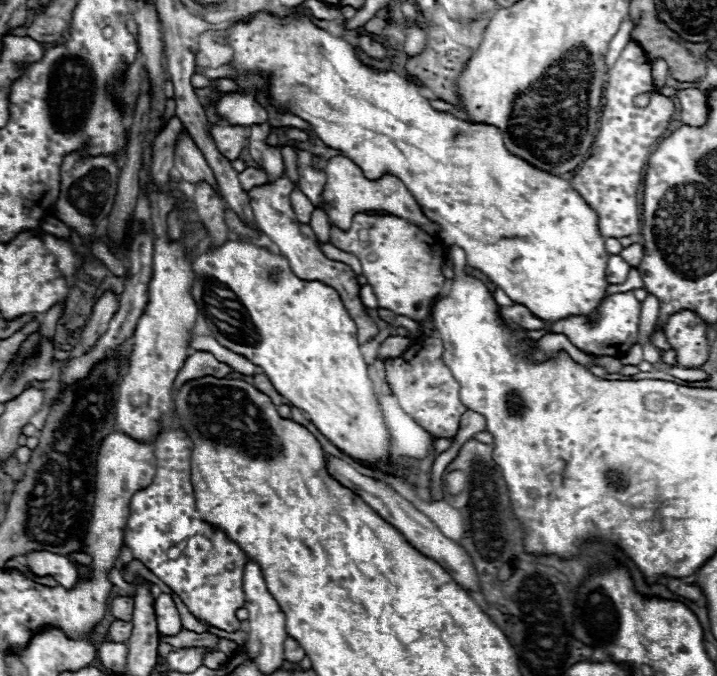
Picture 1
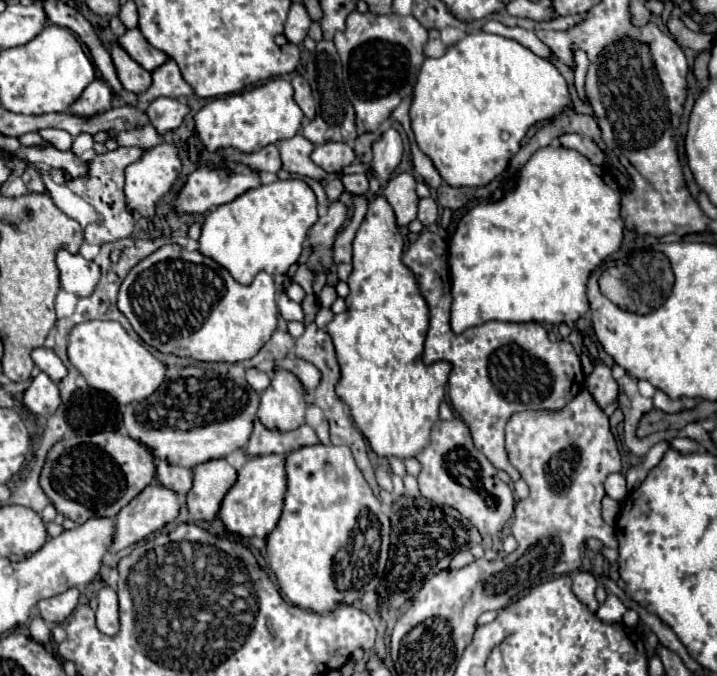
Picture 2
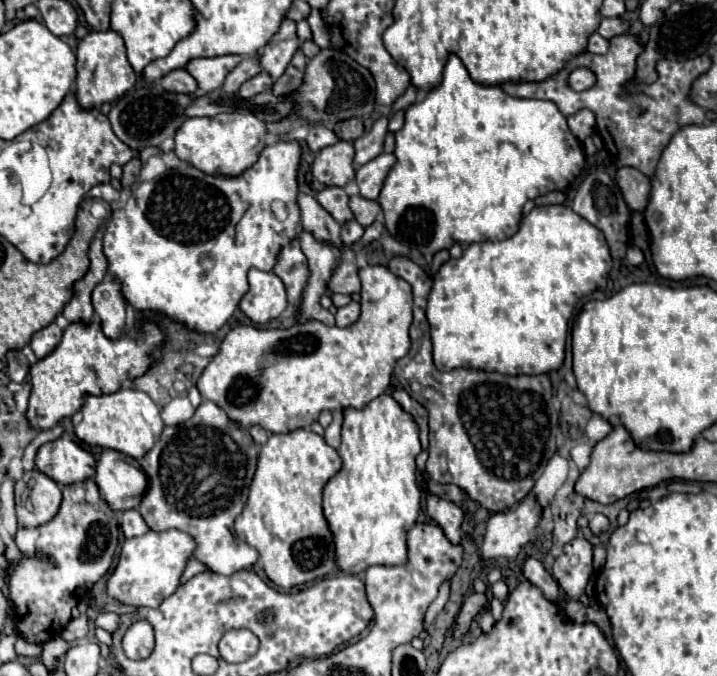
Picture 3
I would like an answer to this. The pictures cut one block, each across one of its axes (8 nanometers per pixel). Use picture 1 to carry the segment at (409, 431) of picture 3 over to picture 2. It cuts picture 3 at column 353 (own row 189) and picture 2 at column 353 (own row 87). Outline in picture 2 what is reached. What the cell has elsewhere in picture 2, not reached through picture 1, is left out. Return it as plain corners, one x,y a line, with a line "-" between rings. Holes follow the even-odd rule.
376,196
370,202
366,218
360,224
352,246
354,270
348,278
350,294
346,298
346,312
336,314
326,328
336,346
336,356
342,368
342,378
336,386
336,394
350,406
352,420
362,430
378,456
396,456
404,460
416,456
424,446
428,446
430,428
438,420
438,406
444,400
452,364
422,362
422,348
428,332
430,310
424,296
420,294
416,276
402,262
404,240
398,232
394,210
384,196

